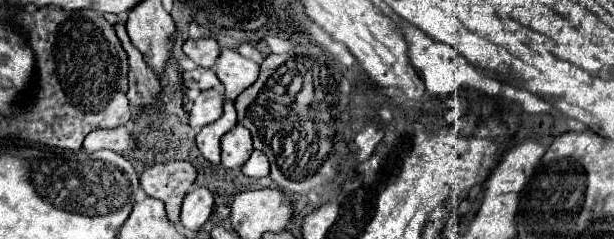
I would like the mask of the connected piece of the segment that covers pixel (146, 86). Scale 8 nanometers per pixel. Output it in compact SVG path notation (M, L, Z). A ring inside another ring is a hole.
M117 23L115 33L117 33L123 49L127 51L127 57L129 57L129 75L127 75L129 91L127 91L127 97L129 97L133 111L137 111L137 109L141 109L141 107L145 107L147 103L153 101L155 93L161 89L159 79L153 73L153 69L145 63L141 51L129 41L125 25Z

